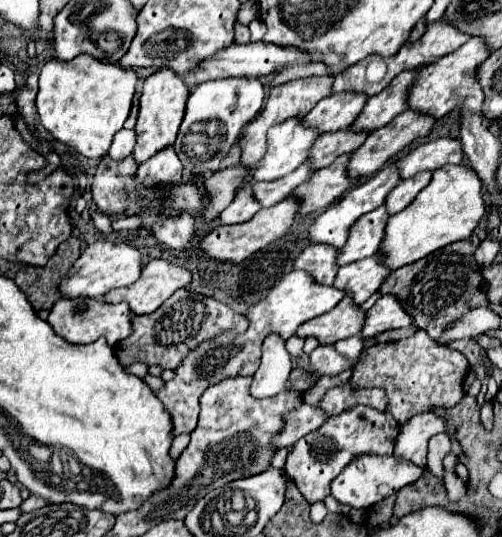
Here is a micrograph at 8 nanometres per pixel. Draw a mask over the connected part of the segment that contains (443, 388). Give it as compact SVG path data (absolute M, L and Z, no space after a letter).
M416 331L410 339L366 347L360 361L354 365L348 383L362 389L382 387L388 395L386 413L402 425L406 419L430 411L432 407L454 407L464 397L464 377L468 369L470 365L462 351L438 345L426 331Z

